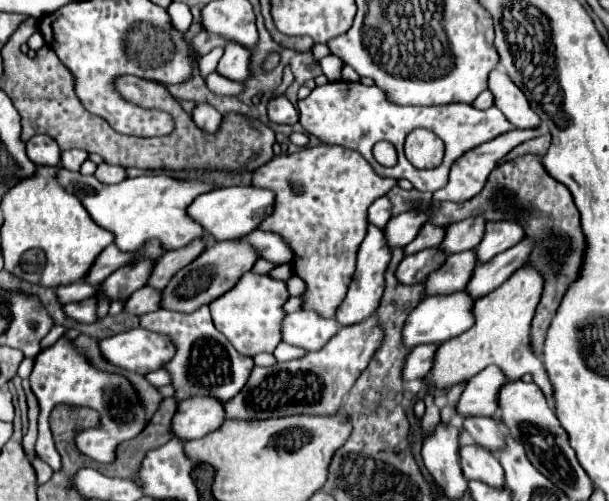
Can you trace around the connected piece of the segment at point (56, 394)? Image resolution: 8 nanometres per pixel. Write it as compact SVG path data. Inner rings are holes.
M58 338L56 344L42 350L34 360L34 370L30 374L30 388L40 404L40 416L38 416L38 442L36 442L36 454L42 458L48 466L54 470L62 468L60 454L56 452L52 432L48 426L50 410L60 402L72 402L78 406L94 408L100 415L100 425L96 428L89 428L81 431L75 436L75 443L79 451L85 456L100 462L111 463L116 458L116 446L124 440L136 438L144 426L146 410L144 404L138 398L136 388L120 374L106 372L94 368L88 358L74 346L70 338Z

